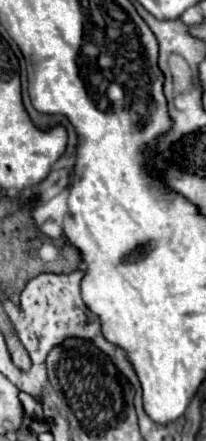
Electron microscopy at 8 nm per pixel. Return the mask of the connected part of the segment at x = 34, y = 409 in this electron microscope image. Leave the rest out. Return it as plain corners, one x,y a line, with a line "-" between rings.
20,392
20,400
22,400
24,408
28,410
28,414
30,414
32,418
42,418
42,416
44,416
42,406
40,406
40,402
38,402
34,396
30,396
30,394
26,394
26,392

